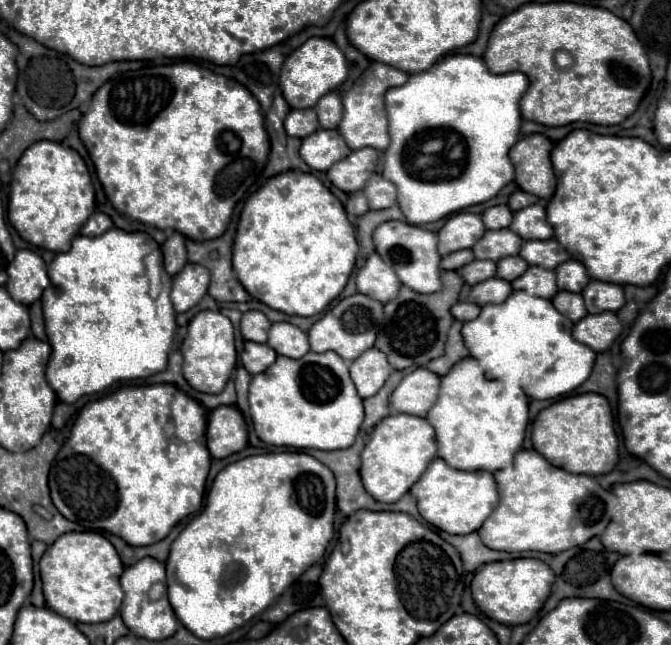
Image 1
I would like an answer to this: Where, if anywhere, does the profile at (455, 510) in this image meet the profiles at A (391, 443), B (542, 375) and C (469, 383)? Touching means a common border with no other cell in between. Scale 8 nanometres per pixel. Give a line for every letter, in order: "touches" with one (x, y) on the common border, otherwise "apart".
A: touches (422, 474)
B: apart
C: touches (463, 469)

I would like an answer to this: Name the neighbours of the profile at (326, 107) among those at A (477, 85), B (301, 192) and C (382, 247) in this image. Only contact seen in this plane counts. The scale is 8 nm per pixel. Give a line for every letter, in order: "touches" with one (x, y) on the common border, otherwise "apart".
A: apart
B: apart
C: apart

